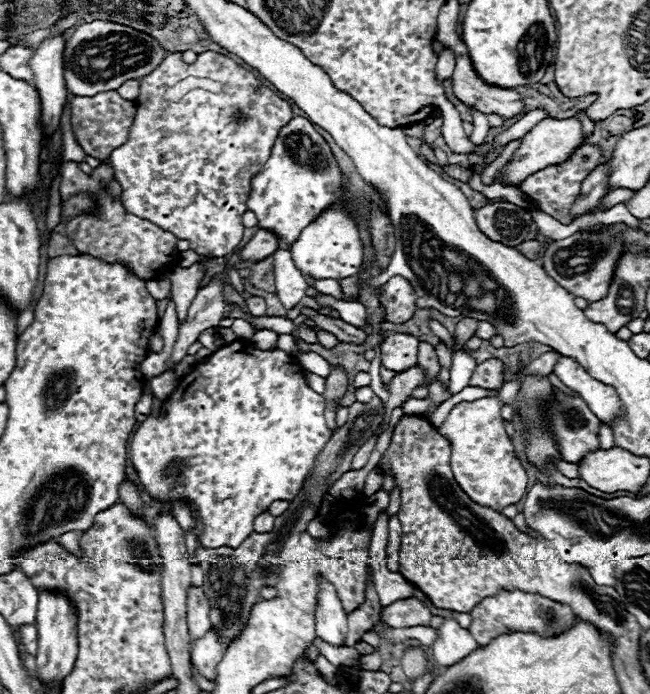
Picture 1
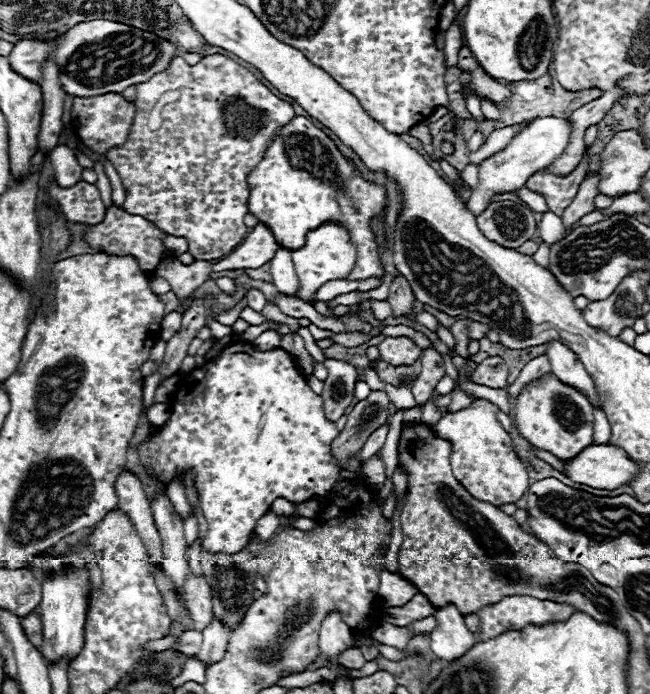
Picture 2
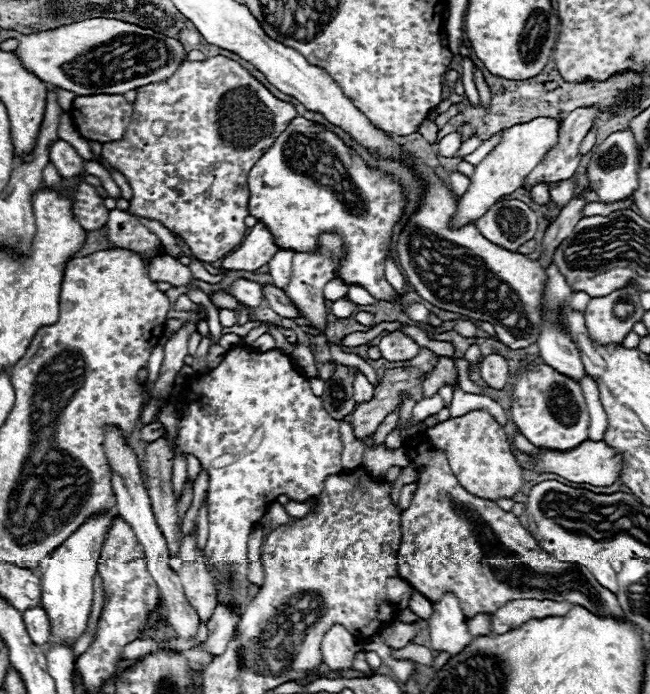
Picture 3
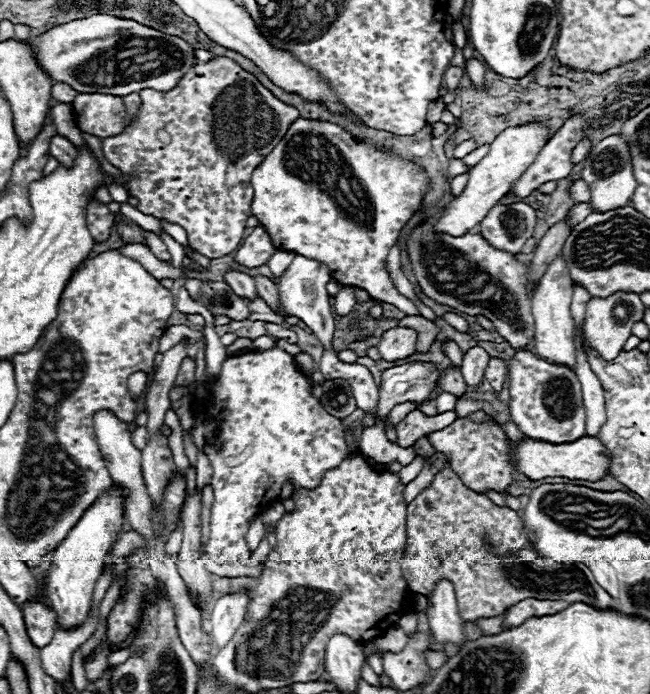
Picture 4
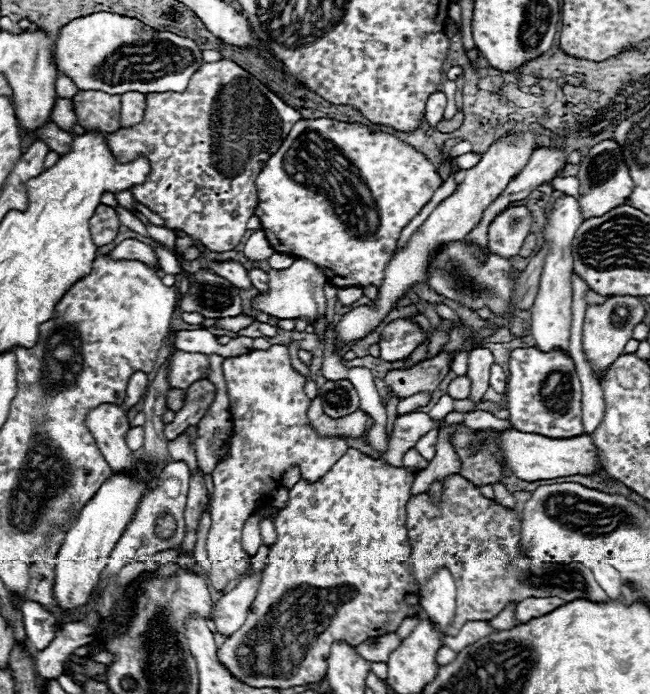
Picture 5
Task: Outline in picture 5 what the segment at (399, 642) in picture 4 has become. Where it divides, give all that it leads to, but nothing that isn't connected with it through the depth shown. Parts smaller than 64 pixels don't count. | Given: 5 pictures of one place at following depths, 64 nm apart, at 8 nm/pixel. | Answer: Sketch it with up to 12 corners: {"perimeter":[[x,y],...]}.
{"perimeter":[[396,632],[362,642],[358,654],[370,662],[386,662],[402,638]]}

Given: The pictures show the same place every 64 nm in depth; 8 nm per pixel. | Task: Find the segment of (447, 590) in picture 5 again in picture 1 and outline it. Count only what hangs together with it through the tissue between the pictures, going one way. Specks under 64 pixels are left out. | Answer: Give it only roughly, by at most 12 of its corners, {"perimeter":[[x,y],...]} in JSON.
{"perimeter":[[444,620],[432,646],[436,666],[448,668],[478,644],[456,620]]}

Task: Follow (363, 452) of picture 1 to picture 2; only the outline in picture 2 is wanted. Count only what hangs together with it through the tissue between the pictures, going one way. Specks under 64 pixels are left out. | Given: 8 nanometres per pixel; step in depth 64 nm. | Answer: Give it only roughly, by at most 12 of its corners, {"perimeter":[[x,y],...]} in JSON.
{"perimeter":[[380,426],[360,450],[360,464],[372,458],[386,440],[388,426]]}

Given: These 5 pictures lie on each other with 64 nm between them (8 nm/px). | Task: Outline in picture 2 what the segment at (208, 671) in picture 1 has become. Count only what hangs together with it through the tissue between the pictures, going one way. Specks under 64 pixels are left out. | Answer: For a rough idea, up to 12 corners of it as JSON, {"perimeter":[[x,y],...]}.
{"perimeter":[[212,620],[196,654],[204,668],[224,658],[230,630]]}

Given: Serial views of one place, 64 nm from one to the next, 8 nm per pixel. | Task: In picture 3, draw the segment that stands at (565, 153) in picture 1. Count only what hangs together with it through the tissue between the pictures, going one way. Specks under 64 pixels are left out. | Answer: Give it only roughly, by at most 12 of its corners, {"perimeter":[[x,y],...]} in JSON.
{"perimeter":[[560,124],[506,128],[458,200],[456,226],[518,190],[556,146]]}

